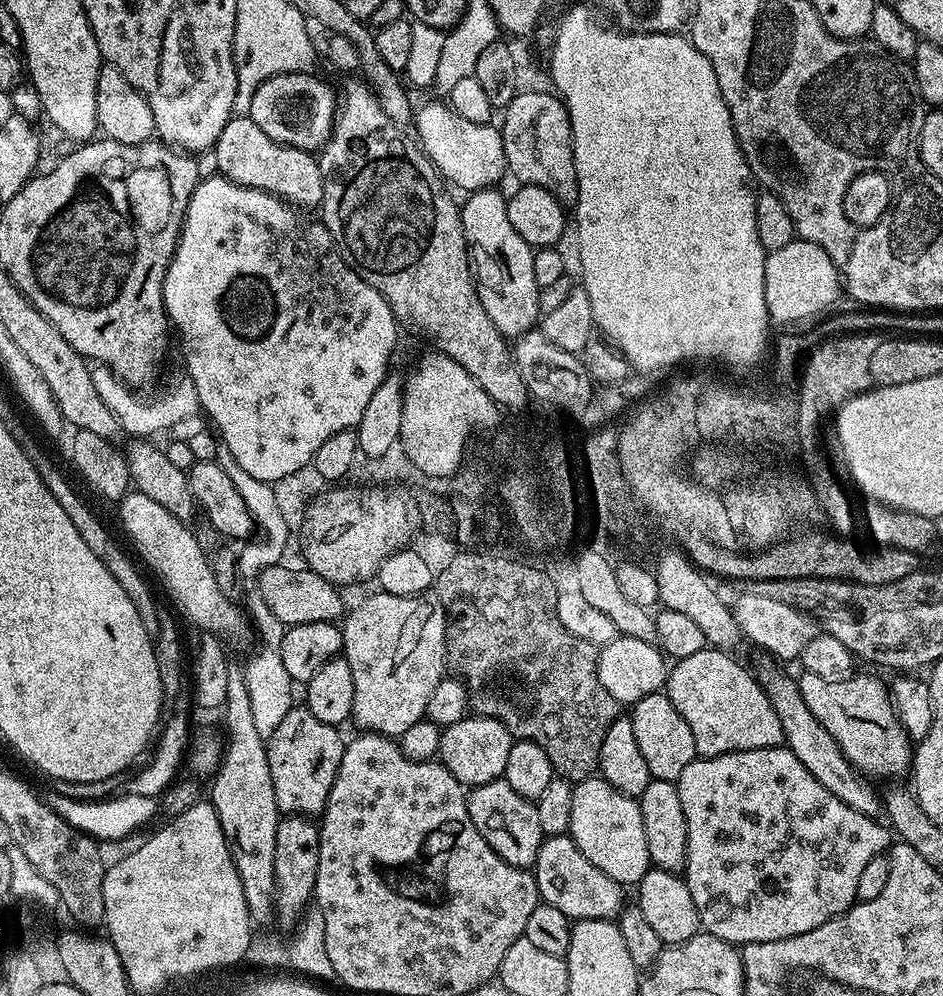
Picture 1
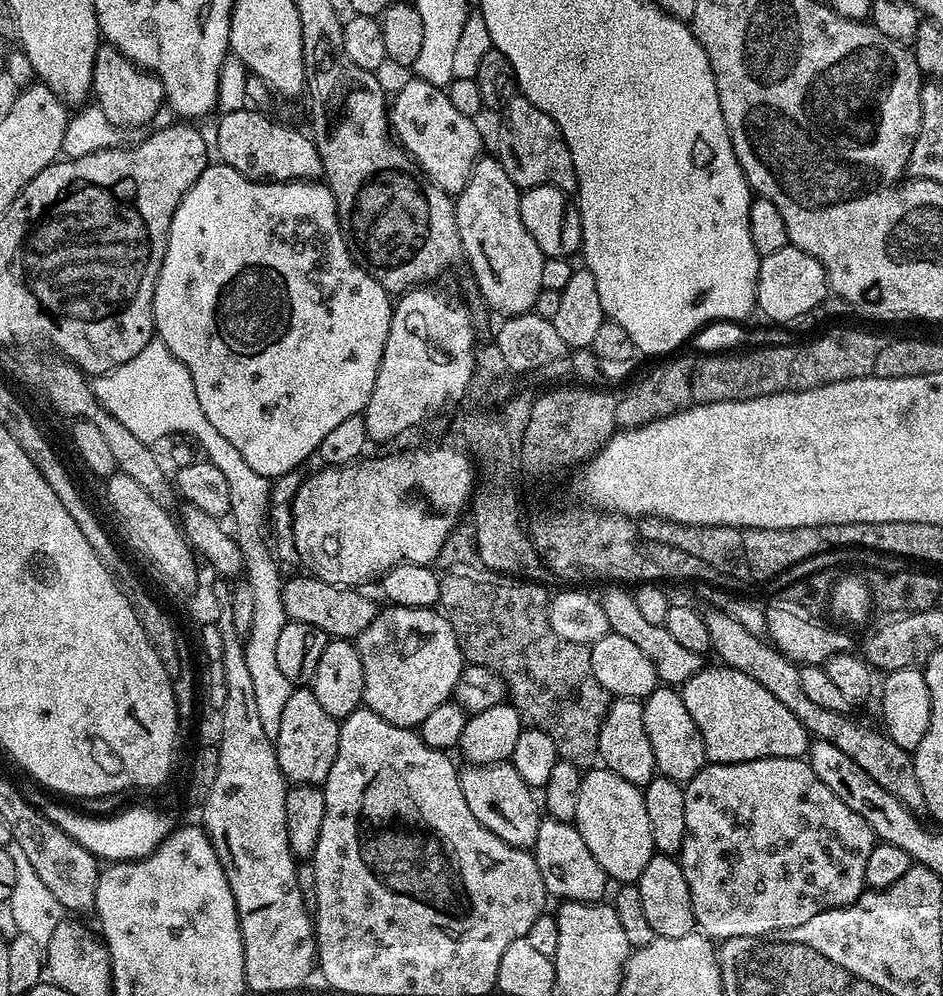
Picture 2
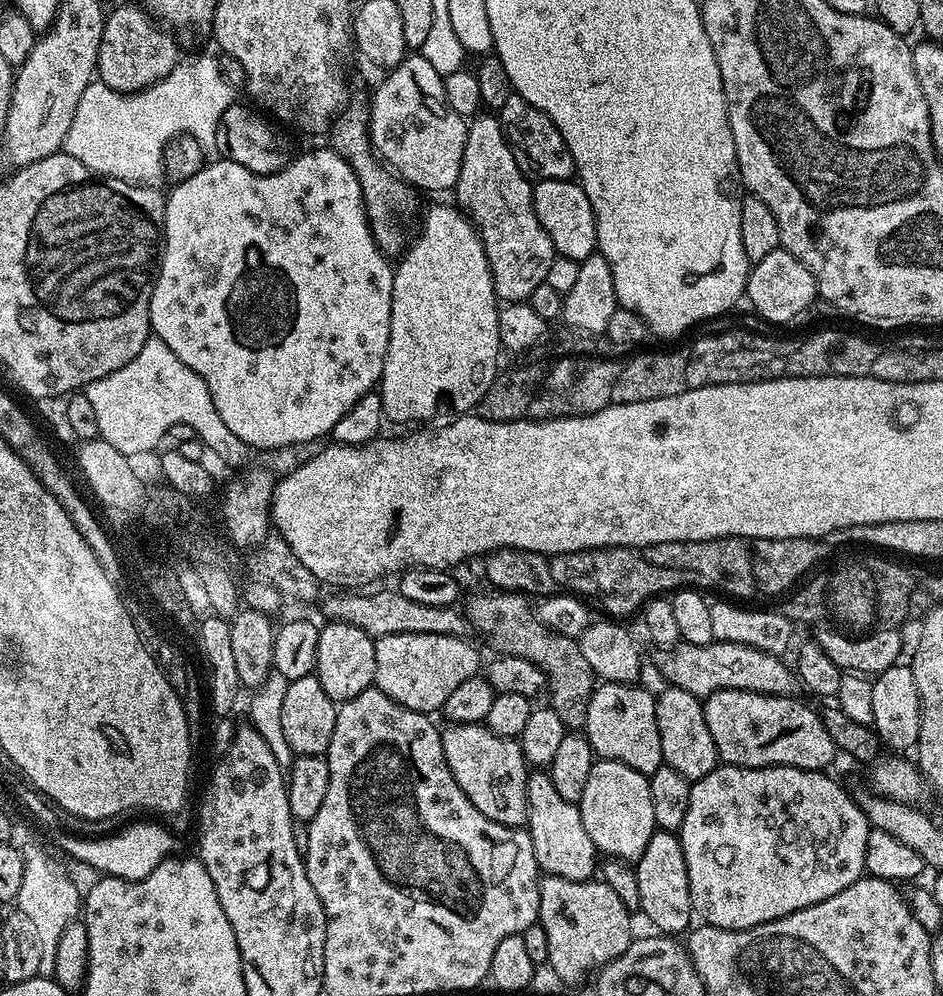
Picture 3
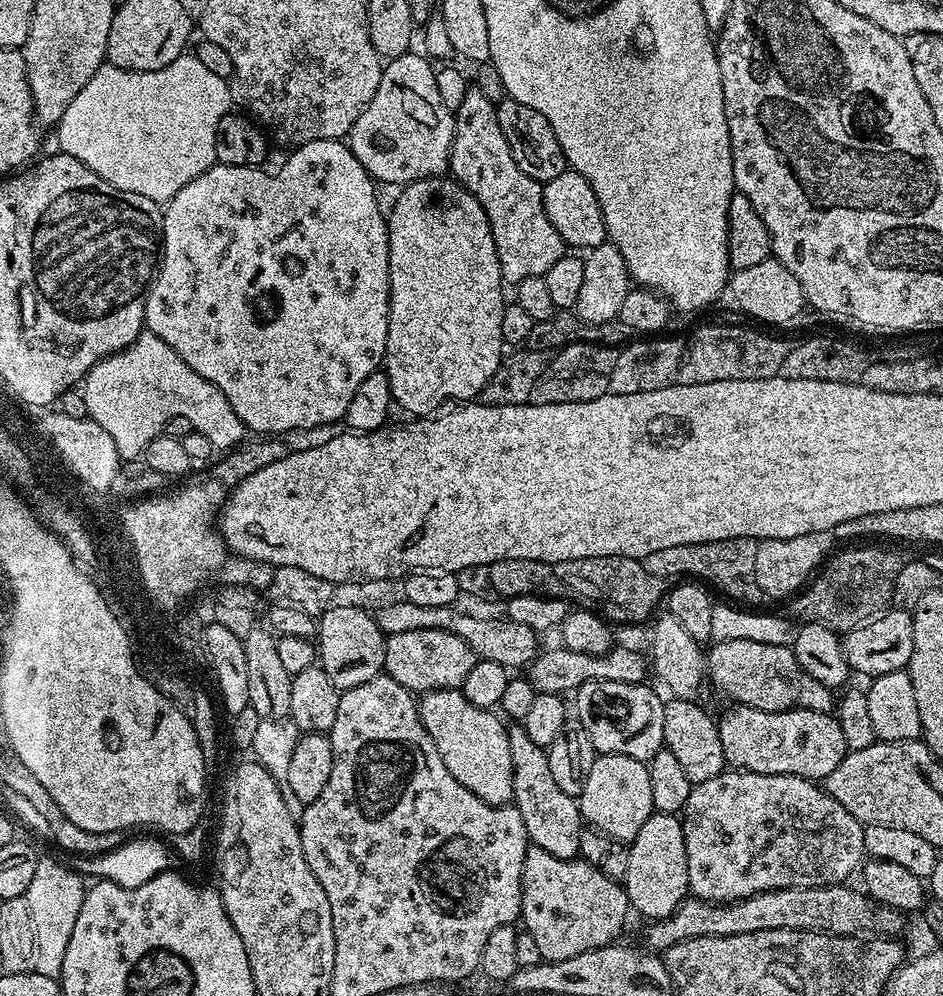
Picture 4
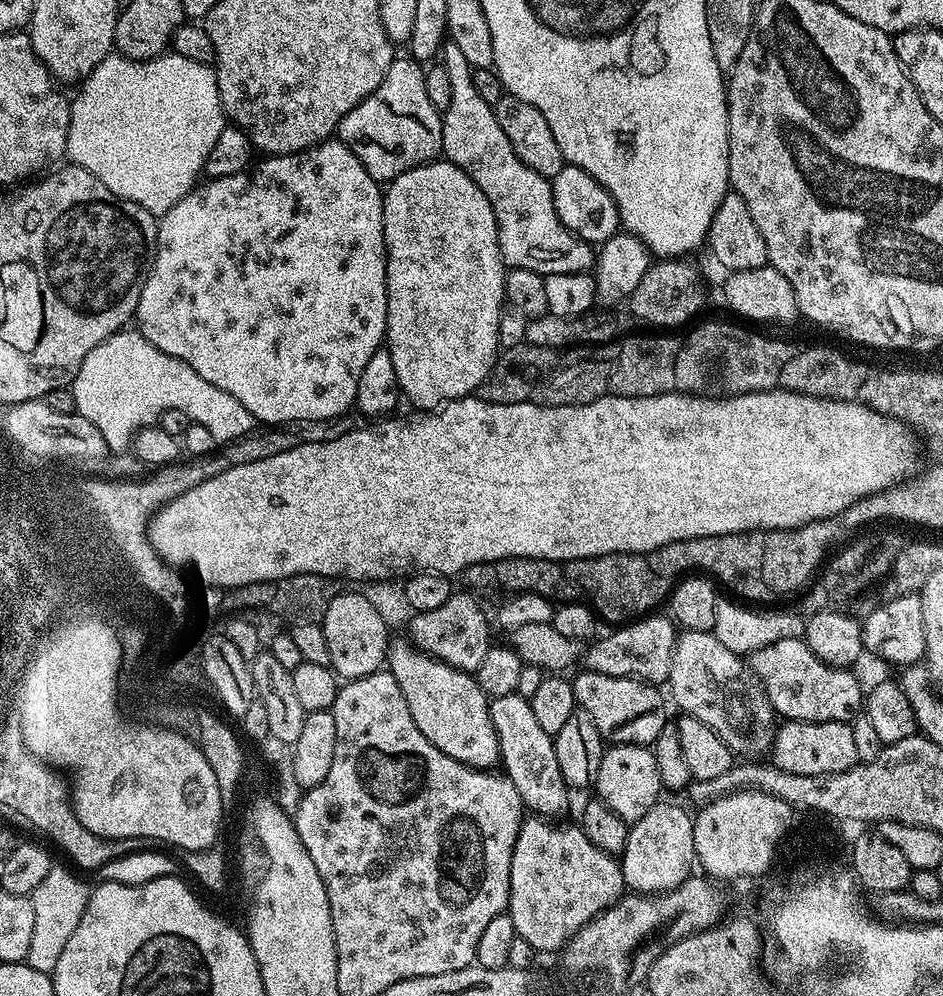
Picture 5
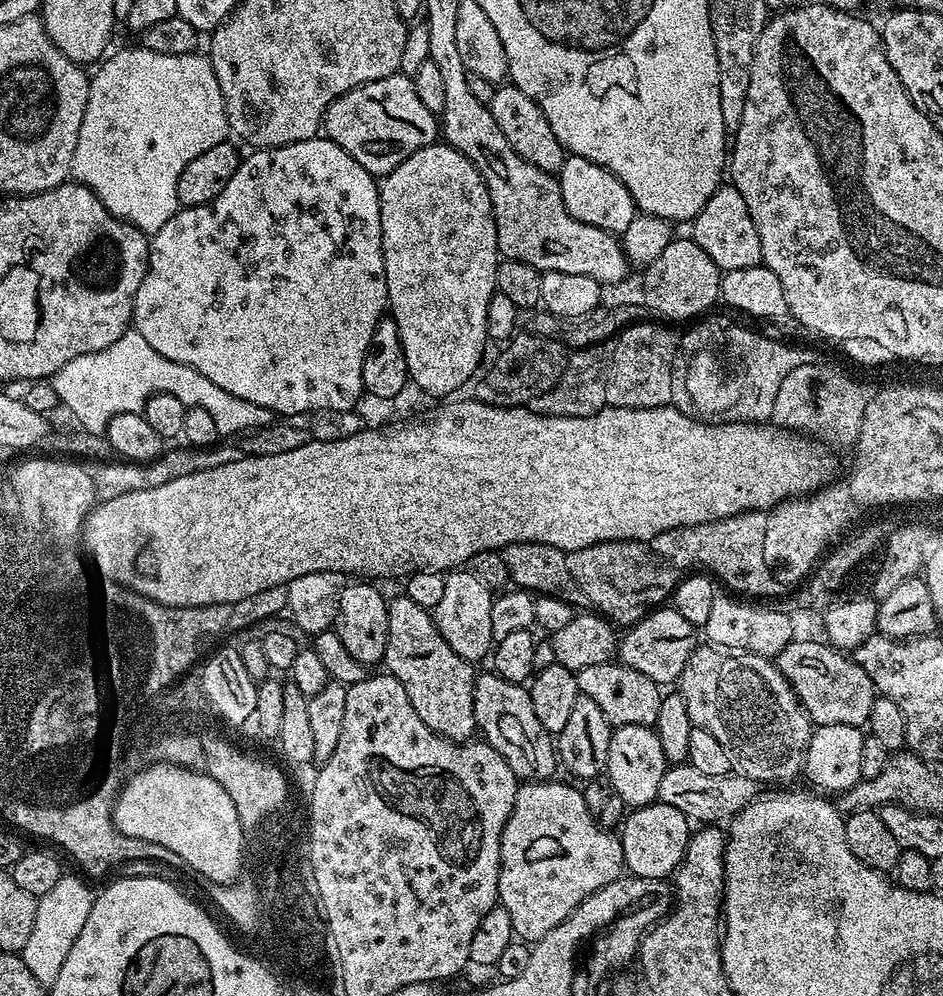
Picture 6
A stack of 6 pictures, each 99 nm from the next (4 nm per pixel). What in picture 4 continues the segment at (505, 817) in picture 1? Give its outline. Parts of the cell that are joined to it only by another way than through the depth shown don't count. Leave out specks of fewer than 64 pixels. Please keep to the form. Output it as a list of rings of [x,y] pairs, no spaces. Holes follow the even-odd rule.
[[[439,688],[419,697],[420,721],[430,734],[446,770],[466,786],[482,802],[506,804],[512,800],[514,790],[514,766],[510,758],[510,742],[505,721],[495,711],[479,708],[466,699],[463,691]]]

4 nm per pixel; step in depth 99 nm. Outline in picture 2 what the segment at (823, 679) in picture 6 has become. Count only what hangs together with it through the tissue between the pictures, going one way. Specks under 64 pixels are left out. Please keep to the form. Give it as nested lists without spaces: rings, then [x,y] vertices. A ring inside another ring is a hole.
[[[608,586],[604,593],[599,593],[598,599],[602,610],[606,610],[608,627],[613,632],[622,634],[624,638],[630,638],[644,654],[650,658],[650,662],[656,668],[657,677],[665,685],[682,686],[688,679],[699,672],[702,667],[701,653],[682,646],[682,642],[676,642],[663,623],[654,624],[642,618],[635,605],[633,593],[624,586]]]

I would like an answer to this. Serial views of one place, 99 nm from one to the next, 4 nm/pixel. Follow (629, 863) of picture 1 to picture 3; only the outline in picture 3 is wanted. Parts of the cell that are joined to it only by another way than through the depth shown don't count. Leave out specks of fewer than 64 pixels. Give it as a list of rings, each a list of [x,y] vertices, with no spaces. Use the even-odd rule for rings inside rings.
[[[597,759],[590,770],[590,778],[586,778],[586,790],[582,790],[582,798],[578,802],[582,826],[586,826],[586,834],[594,842],[597,853],[613,856],[616,860],[635,862],[640,859],[650,842],[652,833],[657,831],[654,818],[654,802],[650,798],[649,777],[638,770],[626,766],[617,760]]]

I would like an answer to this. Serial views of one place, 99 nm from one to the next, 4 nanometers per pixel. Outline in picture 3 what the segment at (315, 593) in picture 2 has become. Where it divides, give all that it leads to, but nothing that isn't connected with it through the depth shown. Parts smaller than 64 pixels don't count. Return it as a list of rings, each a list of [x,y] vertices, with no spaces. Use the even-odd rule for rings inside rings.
[[[344,590],[332,594],[324,604],[324,612],[329,621],[341,620],[344,624],[358,626],[373,638],[390,634],[446,634],[467,637],[470,632],[468,617],[456,606],[422,606],[422,602],[410,602],[399,590],[392,592],[372,592],[369,596],[356,596],[355,591]]]

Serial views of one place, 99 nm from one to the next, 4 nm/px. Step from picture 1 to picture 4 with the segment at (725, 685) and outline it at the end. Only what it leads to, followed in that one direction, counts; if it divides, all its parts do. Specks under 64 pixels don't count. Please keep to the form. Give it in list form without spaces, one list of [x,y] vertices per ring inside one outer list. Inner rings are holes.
[[[732,706],[732,709],[725,714],[724,717],[719,717],[718,727],[720,737],[722,738],[722,754],[725,761],[733,769],[743,770],[745,772],[757,772],[758,774],[786,774],[787,776],[801,776],[807,780],[822,782],[830,774],[830,770],[834,770],[834,766],[838,766],[838,762],[842,762],[842,758],[848,753],[846,746],[846,738],[842,735],[842,726],[838,726],[835,715],[832,712],[815,712],[814,710],[802,710],[795,708],[789,712],[767,712],[766,710],[758,710],[757,708],[749,708],[747,706]]]

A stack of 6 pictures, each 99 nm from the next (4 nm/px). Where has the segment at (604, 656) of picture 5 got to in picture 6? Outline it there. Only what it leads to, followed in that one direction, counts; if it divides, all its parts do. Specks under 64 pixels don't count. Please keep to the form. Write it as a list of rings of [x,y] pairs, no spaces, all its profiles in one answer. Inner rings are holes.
[[[660,606],[647,613],[643,619],[631,625],[627,632],[618,648],[619,659],[627,668],[638,670],[638,674],[646,674],[661,686],[675,685],[679,681],[698,645],[697,625],[682,618],[682,614],[678,614],[678,610],[671,606]]]

